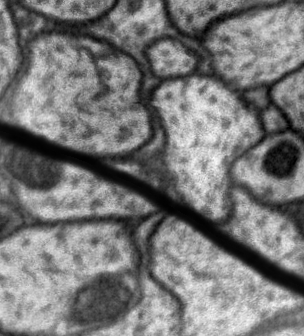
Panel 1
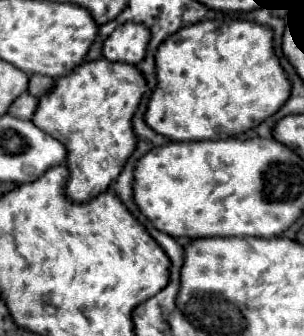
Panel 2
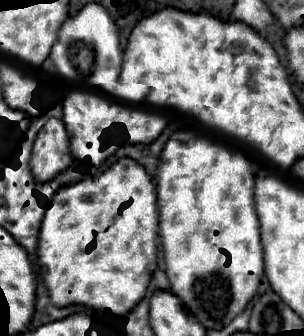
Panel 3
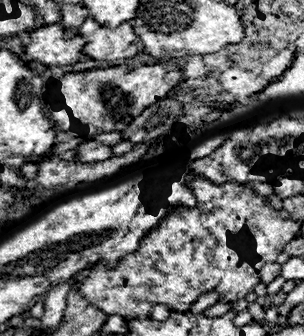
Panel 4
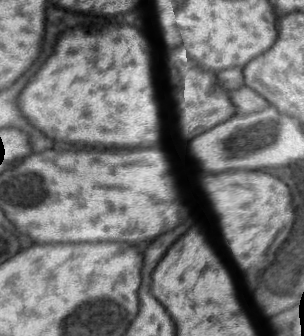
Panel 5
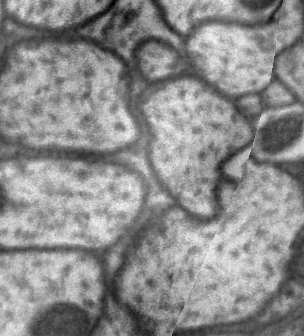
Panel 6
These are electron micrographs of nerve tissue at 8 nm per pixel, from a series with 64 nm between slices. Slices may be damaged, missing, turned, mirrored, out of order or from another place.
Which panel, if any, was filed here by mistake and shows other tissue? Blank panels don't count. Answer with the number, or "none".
4

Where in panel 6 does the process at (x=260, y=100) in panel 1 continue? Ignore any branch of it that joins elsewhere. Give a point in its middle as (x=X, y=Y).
(x=250, y=107)

